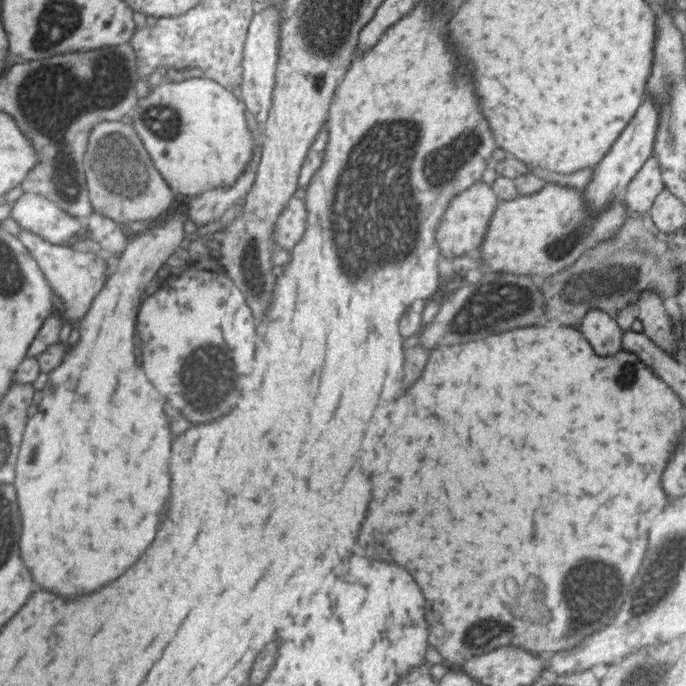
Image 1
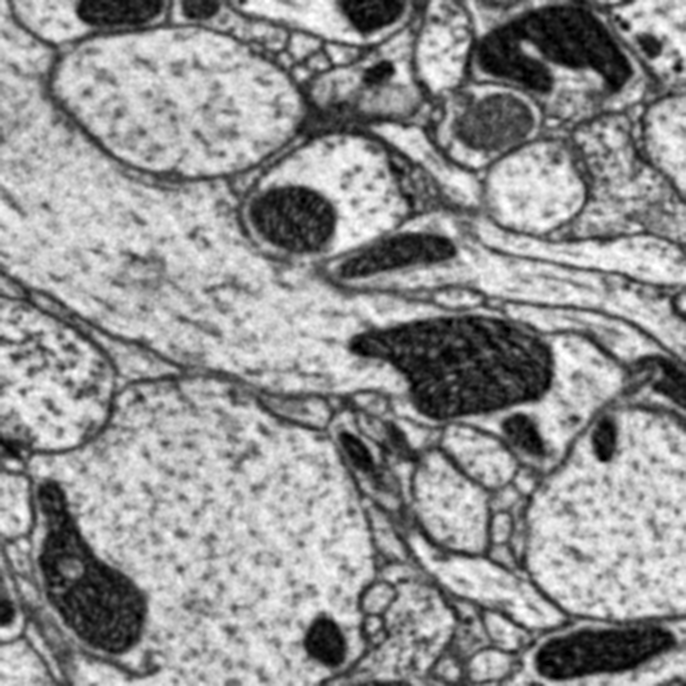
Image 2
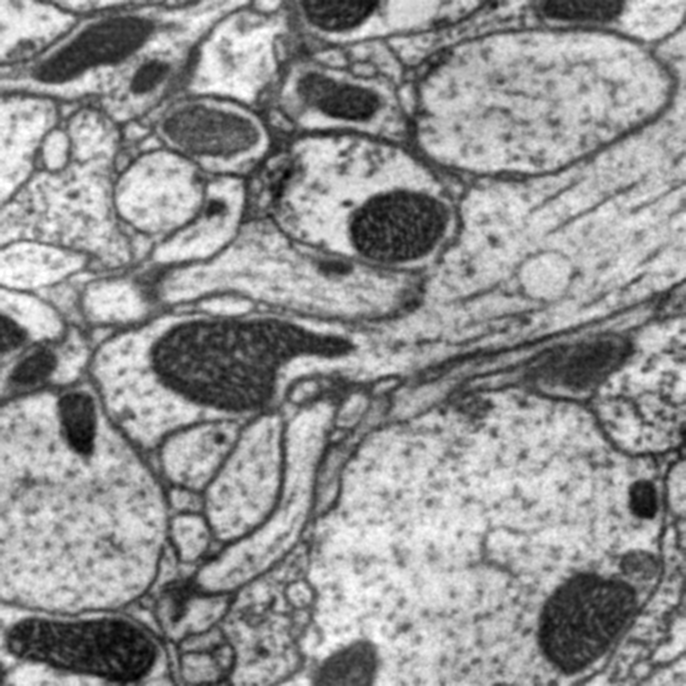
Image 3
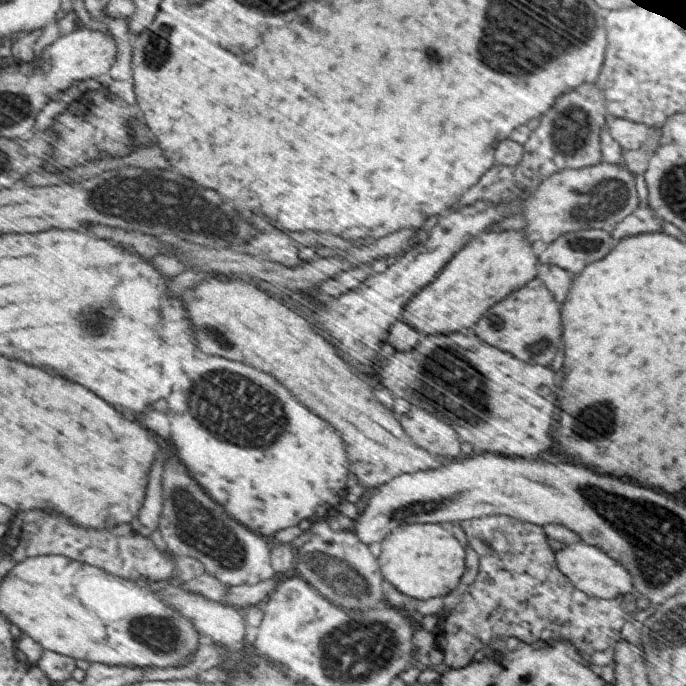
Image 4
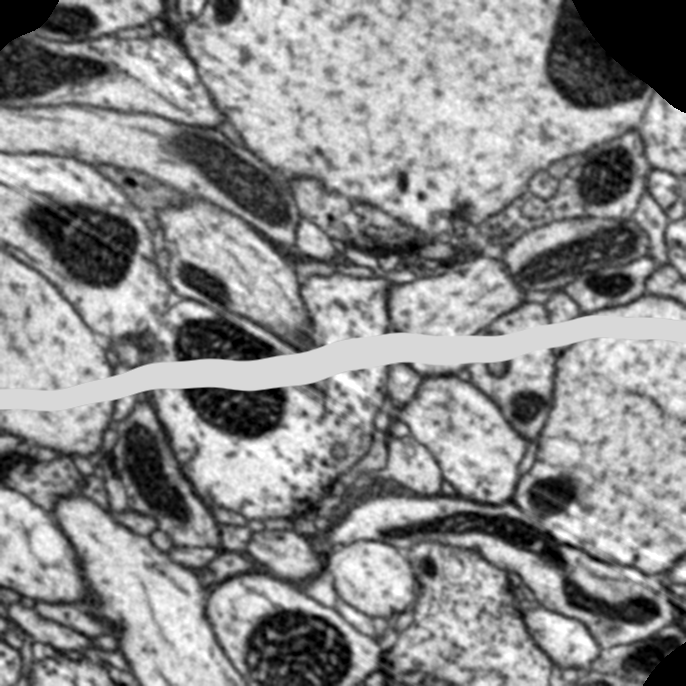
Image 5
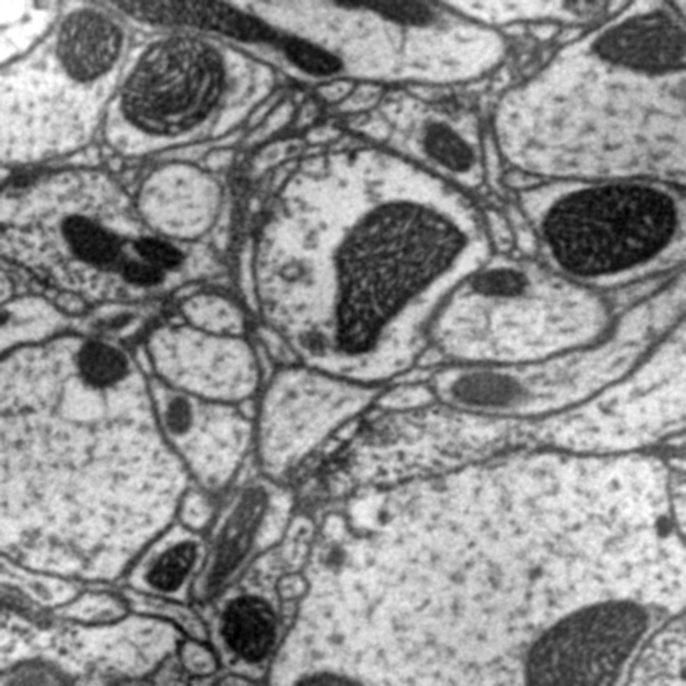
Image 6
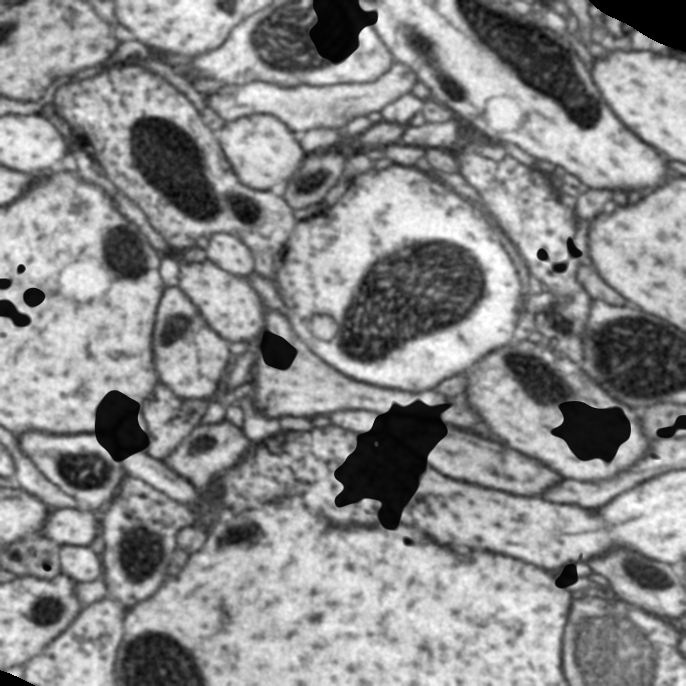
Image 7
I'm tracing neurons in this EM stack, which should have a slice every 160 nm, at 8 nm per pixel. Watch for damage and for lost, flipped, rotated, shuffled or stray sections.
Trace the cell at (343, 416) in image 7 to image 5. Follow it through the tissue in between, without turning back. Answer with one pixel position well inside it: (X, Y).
(313, 241)

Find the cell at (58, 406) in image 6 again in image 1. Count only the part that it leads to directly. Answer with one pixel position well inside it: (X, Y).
(561, 57)

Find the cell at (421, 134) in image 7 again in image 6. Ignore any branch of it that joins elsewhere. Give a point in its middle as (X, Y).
(367, 96)

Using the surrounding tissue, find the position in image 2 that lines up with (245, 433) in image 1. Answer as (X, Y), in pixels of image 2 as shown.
(247, 251)

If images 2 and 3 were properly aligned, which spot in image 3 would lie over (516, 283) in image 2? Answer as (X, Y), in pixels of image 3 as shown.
(169, 283)

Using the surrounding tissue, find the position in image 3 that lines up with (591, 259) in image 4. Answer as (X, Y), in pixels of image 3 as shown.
(170, 540)

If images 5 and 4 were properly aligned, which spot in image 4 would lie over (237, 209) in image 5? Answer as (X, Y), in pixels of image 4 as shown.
(215, 246)

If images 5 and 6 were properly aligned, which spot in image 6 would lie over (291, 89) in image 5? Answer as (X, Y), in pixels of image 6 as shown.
(550, 495)

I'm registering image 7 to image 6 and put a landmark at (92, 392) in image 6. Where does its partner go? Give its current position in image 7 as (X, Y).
(95, 279)

